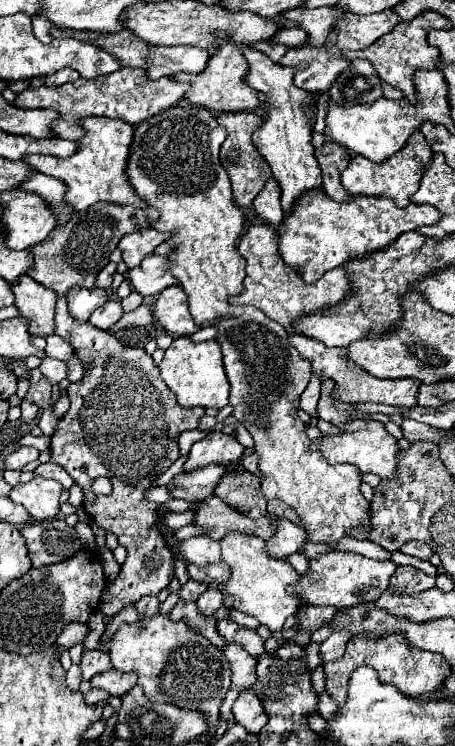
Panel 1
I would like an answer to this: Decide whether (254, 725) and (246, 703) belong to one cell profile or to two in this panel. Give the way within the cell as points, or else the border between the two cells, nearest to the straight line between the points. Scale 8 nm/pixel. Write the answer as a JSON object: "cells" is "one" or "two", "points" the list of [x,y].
{"cells":"one","points":[[252,726]]}

